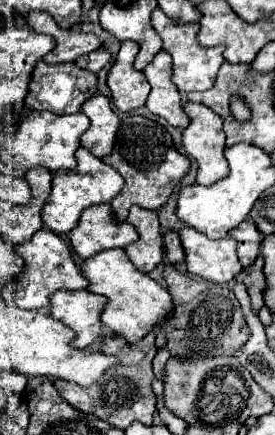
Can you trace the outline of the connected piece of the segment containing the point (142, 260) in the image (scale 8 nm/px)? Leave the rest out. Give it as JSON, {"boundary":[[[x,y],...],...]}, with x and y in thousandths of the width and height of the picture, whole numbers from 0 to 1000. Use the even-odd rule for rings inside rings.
{"boundary":[[[487,471],[473,476],[465,513],[487,517],[509,536],[509,549],[458,568],[465,595],[495,609],[502,623],[545,628],[596,595],[596,545],[582,536],[575,494],[567,485],[538,485]]]}

